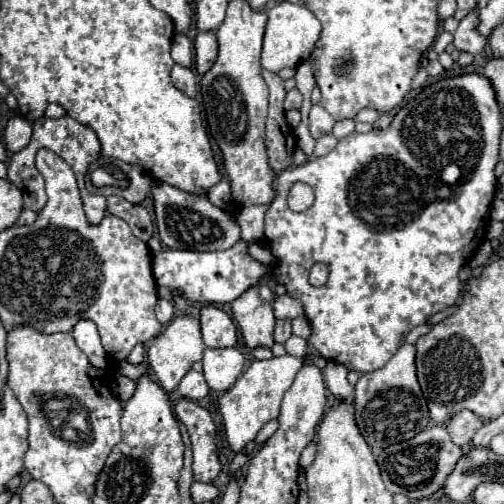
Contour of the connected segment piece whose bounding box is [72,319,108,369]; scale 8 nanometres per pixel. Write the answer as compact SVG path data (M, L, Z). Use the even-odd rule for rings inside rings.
M80 319L74 327L72 327L72 335L76 345L88 355L88 359L92 361L94 367L104 369L108 365L108 357L106 351L100 343L100 335L96 329L96 323L90 319Z

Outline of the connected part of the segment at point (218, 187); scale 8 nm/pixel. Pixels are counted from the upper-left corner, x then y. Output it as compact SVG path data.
M222 179L220 183L212 185L212 187L206 191L206 197L208 197L208 201L210 201L212 205L216 205L216 207L222 207L222 209L224 209L224 207L228 207L228 205L232 203L228 181L226 181L226 179Z

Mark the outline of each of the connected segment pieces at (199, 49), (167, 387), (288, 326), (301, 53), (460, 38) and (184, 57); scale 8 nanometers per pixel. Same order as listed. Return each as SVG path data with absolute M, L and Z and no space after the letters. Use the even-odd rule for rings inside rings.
M200 31L196 41L194 41L194 49L196 49L196 67L198 67L198 73L204 75L216 61L218 57L218 41L216 41L216 35L210 33L210 31Z
M178 315L172 319L172 323L164 329L162 335L158 335L156 339L150 341L150 347L148 347L150 371L154 371L162 389L166 393L172 393L178 387L178 383L182 381L182 377L190 371L190 367L202 359L204 349L206 349L206 345L202 341L198 319L192 315Z
M282 319L282 321L276 321L276 327L274 327L274 341L276 343L286 343L286 339L292 335L292 323L288 319Z
M280 1L278 5L268 7L266 15L268 15L268 23L266 23L264 47L262 47L262 67L268 71L280 71L282 67L296 69L300 63L304 63L310 57L316 41L320 39L322 33L320 21L308 7L294 5L290 1Z
M470 11L460 21L458 29L454 31L454 47L458 51L468 51L472 55L478 55L486 47L488 39L478 33L478 23L480 23L478 21L478 11Z
M176 35L174 43L172 43L172 59L182 65L182 67L190 67L192 65L192 43L190 39L184 35Z

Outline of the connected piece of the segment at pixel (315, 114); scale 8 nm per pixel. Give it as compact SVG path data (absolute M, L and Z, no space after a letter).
M312 105L312 111L310 111L310 133L312 133L314 139L330 133L334 123L336 123L334 117L322 105Z

